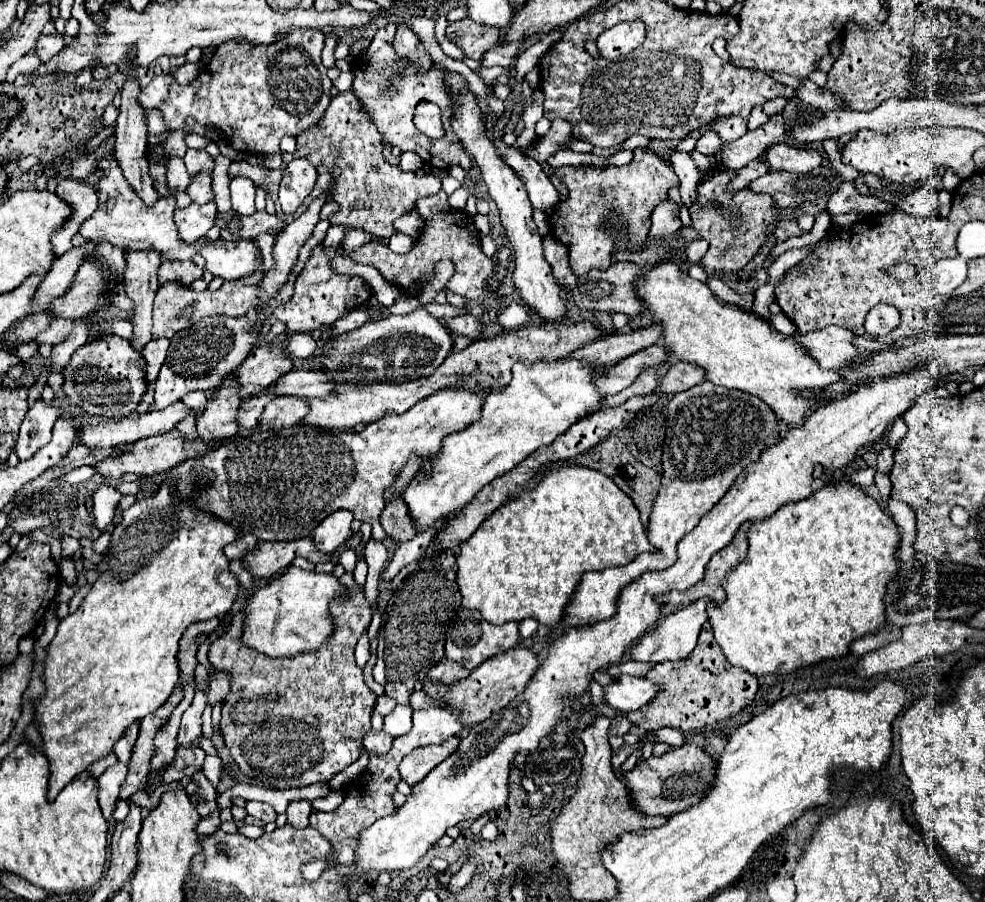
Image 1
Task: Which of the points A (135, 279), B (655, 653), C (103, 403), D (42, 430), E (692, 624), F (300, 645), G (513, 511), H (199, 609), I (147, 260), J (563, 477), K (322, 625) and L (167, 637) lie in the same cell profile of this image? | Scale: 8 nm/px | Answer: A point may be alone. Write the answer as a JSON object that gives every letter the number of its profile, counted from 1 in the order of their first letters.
{"A":1,"B":2,"C":3,"D":4,"E":2,"F":5,"G":6,"H":7,"I":1,"J":6,"K":5,"L":7}

